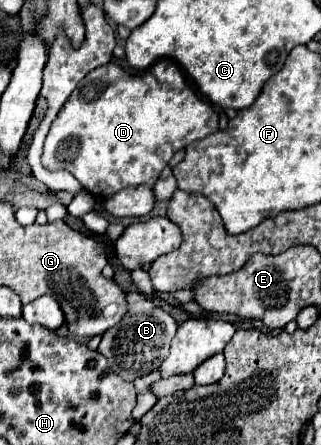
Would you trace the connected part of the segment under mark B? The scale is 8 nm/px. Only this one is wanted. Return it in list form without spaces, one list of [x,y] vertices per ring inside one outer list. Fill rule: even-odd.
[[[138,292],[126,294],[126,302],[128,302],[128,312],[124,320],[120,322],[120,326],[116,324],[114,328],[108,328],[104,332],[98,350],[110,360],[110,368],[114,374],[118,374],[124,380],[136,380],[160,368],[162,360],[168,356],[170,342],[176,334],[178,324],[166,310],[156,308],[150,300],[146,300]]]

